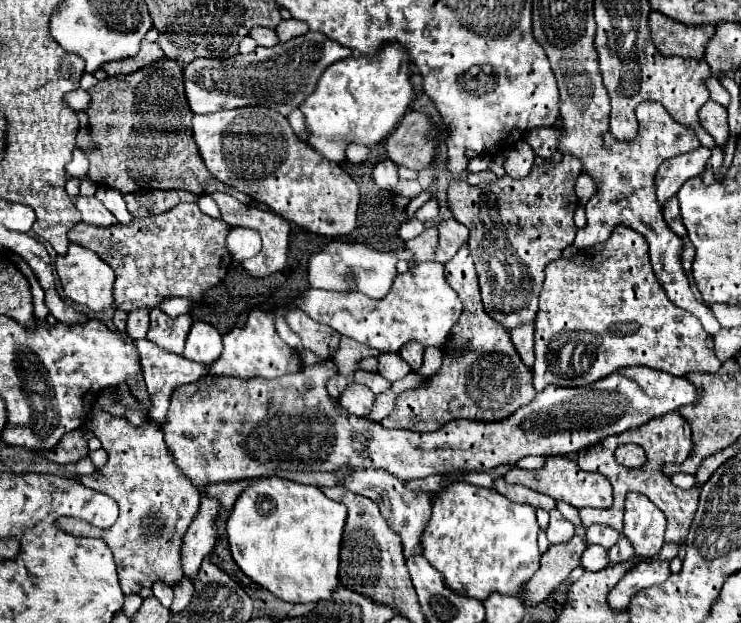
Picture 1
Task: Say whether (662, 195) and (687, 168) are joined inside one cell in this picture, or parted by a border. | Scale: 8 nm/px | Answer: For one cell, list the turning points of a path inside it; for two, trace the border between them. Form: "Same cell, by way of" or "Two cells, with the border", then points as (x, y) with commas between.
Same cell, by way of (672, 177)

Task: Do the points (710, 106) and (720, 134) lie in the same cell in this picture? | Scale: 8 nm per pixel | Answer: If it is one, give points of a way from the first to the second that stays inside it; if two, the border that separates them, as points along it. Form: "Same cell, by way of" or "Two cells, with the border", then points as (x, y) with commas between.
Same cell, by way of (715, 132)

